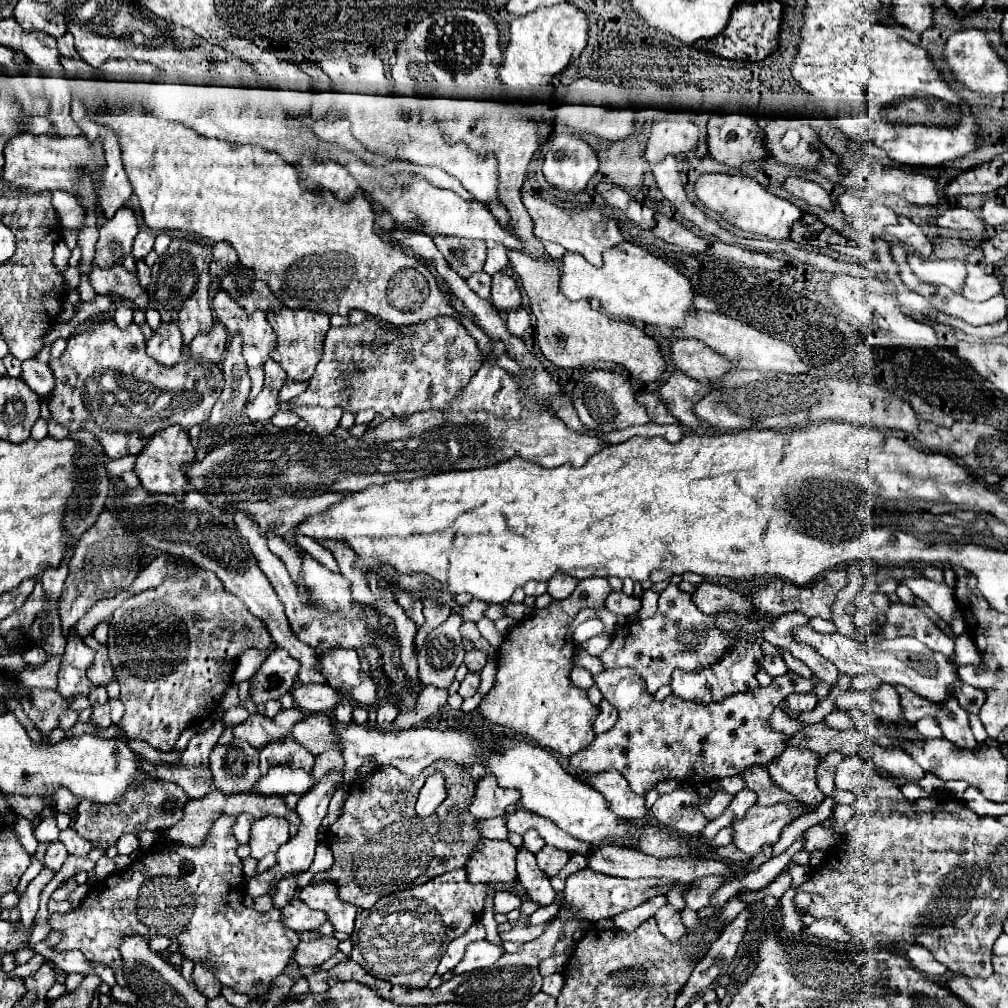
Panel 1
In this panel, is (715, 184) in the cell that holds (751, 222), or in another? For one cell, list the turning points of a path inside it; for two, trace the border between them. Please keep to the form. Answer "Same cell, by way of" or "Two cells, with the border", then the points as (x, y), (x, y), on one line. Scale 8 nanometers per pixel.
Same cell, by way of (735, 203)

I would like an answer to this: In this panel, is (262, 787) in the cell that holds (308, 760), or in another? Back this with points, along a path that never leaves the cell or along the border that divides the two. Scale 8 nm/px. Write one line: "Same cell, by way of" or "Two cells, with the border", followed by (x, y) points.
Two cells, with the border (260, 776), (267, 774), (269, 769), (272, 769), (275, 765), (294, 766), (294, 768), (305, 769), (306, 772), (312, 772)

